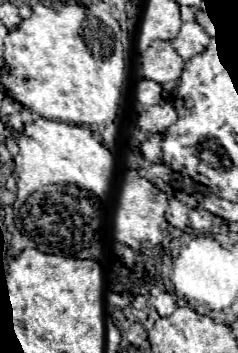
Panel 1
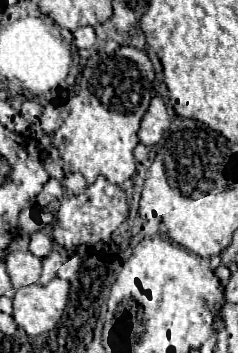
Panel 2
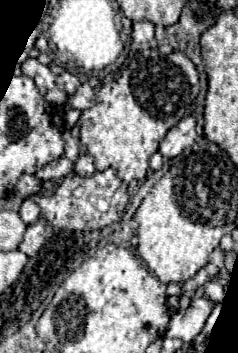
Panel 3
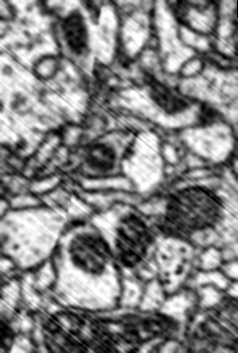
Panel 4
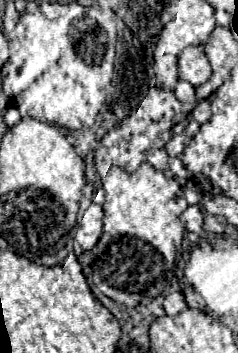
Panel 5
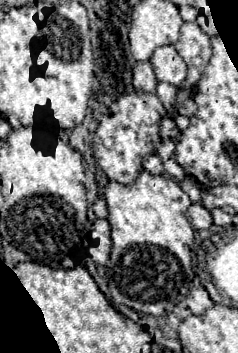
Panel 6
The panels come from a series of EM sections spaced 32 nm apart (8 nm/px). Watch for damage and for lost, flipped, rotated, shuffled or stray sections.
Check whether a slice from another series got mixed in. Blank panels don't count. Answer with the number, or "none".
4

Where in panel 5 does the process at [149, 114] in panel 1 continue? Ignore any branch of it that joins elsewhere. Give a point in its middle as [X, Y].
[200, 114]

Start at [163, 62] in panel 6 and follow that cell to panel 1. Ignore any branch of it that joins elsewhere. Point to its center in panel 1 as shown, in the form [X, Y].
[161, 63]

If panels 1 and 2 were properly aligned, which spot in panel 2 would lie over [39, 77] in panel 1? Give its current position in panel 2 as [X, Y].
[188, 295]

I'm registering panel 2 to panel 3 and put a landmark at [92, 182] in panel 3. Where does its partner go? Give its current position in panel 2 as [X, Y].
[87, 195]

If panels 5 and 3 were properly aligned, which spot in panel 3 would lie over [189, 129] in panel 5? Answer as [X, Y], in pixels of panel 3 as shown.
[43, 176]

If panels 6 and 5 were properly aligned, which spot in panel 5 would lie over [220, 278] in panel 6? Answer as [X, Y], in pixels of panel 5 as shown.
[200, 285]

